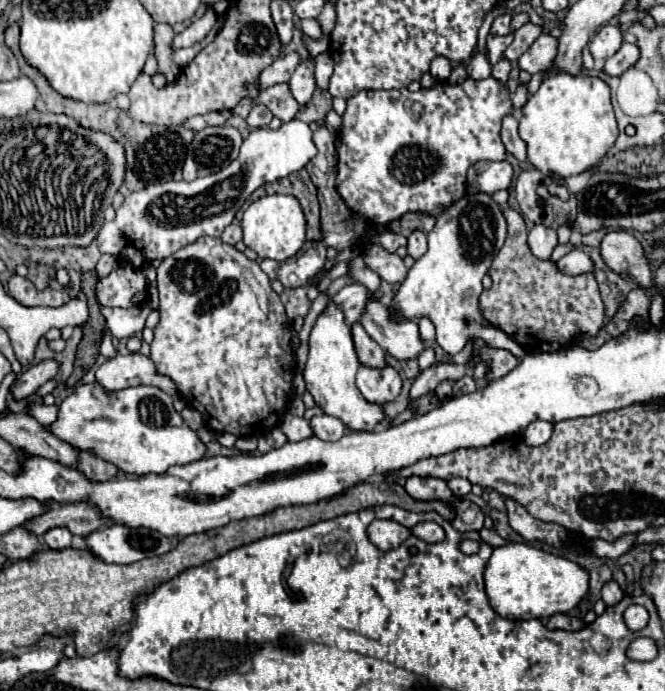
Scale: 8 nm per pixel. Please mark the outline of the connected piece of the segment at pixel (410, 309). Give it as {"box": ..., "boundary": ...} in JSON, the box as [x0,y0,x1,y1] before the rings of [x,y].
{"box":[390,194,526,360],"boundary":[[[466,194],[456,200],[438,216],[436,226],[428,232],[428,252],[408,270],[406,280],[392,298],[390,318],[394,322],[430,318],[436,326],[436,342],[448,354],[456,354],[480,338],[488,348],[508,350],[522,360],[526,352],[502,330],[486,326],[480,310],[480,294],[484,290],[482,276],[488,272],[504,238],[506,220],[500,206],[488,194]]]}

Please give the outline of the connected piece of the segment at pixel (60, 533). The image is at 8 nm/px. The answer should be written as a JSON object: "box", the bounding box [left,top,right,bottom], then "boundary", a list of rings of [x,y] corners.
{"box":[44,528,72,550],"boundary":[[[52,528],[44,534],[44,542],[52,550],[70,548],[70,540],[72,540],[72,534],[70,534],[68,528]]]}

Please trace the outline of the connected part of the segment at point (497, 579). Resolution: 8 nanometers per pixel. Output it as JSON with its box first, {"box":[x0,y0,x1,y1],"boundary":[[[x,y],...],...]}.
{"box":[484,542,590,620],"boundary":[[[508,542],[506,546],[494,548],[484,572],[484,584],[490,604],[500,616],[530,620],[570,612],[588,594],[590,576],[586,568],[568,558],[538,550],[530,544]]]}

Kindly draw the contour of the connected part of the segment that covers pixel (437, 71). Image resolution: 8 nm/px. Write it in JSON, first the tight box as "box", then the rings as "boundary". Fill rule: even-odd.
{"box":[430,58,452,82],"boundary":[[[434,58],[434,60],[432,60],[430,74],[432,74],[436,80],[444,82],[444,80],[450,76],[450,72],[452,72],[452,66],[450,66],[450,60],[448,60],[448,58]]]}

